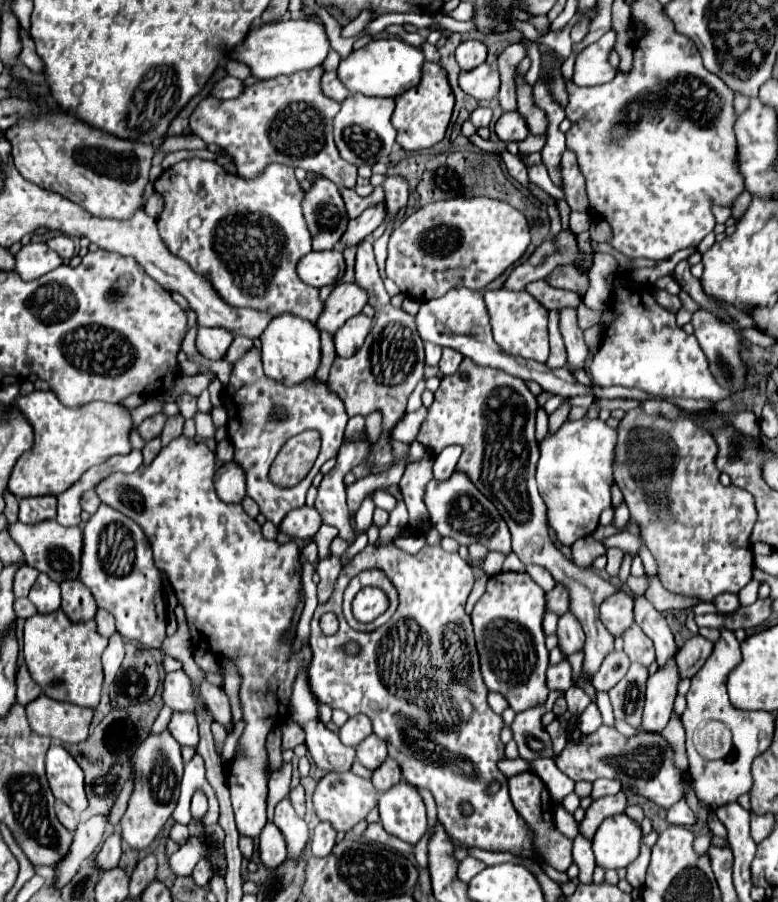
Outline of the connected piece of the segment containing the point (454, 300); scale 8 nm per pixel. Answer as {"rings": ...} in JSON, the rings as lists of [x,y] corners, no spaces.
{"rings":[[[456,287],[450,289],[444,297],[440,299],[430,299],[420,305],[420,311],[416,315],[416,325],[420,331],[420,337],[424,341],[432,341],[440,347],[450,347],[460,351],[464,357],[472,359],[478,365],[490,365],[498,367],[514,377],[520,377],[524,381],[536,381],[544,387],[544,391],[550,391],[554,395],[562,397],[576,397],[576,395],[586,395],[592,393],[590,387],[584,387],[578,383],[566,367],[562,369],[548,369],[546,365],[530,359],[520,359],[516,355],[504,353],[500,345],[492,339],[492,327],[488,321],[488,309],[484,305],[484,297],[480,291],[472,291],[468,287]]]}

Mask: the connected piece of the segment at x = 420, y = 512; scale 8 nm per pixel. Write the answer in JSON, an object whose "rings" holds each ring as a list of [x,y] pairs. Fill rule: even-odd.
{"rings":[[[426,455],[418,461],[412,461],[406,471],[404,477],[400,479],[400,489],[404,493],[404,503],[410,511],[410,529],[412,531],[420,531],[418,529],[418,519],[424,517],[428,519],[426,513],[426,505],[424,505],[424,489],[428,485],[428,481],[432,479],[432,455]]]}

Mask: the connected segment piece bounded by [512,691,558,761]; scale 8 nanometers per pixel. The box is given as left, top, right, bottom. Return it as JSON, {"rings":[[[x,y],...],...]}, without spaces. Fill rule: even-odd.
{"rings":[[[550,691],[548,701],[544,705],[532,707],[532,709],[516,715],[516,719],[512,723],[512,731],[514,731],[514,741],[518,743],[522,759],[534,761],[540,757],[554,757],[552,739],[550,739],[548,731],[544,729],[544,725],[540,723],[540,717],[546,711],[552,711],[552,705],[556,699],[558,699],[556,691]]]}

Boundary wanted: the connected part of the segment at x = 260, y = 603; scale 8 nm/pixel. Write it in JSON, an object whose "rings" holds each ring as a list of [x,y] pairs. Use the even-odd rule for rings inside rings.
{"rings":[[[184,435],[174,439],[168,447],[164,447],[158,457],[148,465],[148,467],[140,467],[136,473],[112,473],[110,477],[106,477],[98,487],[96,487],[96,493],[98,497],[118,509],[120,513],[128,515],[130,519],[134,519],[142,529],[144,533],[148,535],[148,541],[152,543],[152,549],[154,549],[154,563],[158,569],[162,569],[168,579],[170,579],[170,585],[176,593],[176,599],[178,603],[184,607],[186,611],[186,621],[188,621],[188,627],[190,627],[190,635],[192,635],[192,645],[200,651],[210,651],[214,653],[216,657],[220,659],[230,659],[238,673],[240,673],[240,705],[242,705],[242,719],[246,721],[246,727],[244,727],[244,733],[238,741],[238,747],[236,747],[236,753],[234,753],[234,759],[230,761],[230,769],[228,769],[228,787],[230,787],[230,797],[232,797],[232,807],[234,807],[234,815],[236,815],[236,825],[238,825],[238,831],[240,835],[248,835],[252,839],[256,839],[260,835],[260,831],[264,829],[266,825],[266,797],[268,797],[268,753],[266,753],[266,737],[270,733],[270,729],[274,729],[278,723],[284,723],[288,719],[288,705],[290,705],[290,695],[292,695],[292,685],[296,681],[296,673],[300,673],[302,669],[306,669],[310,665],[310,659],[312,659],[312,649],[310,645],[302,645],[300,651],[292,653],[292,645],[294,645],[294,637],[286,637],[288,635],[288,629],[292,627],[292,617],[294,617],[294,611],[296,611],[296,605],[300,600],[299,593],[303,590],[302,583],[302,565],[300,562],[300,550],[296,541],[288,541],[288,543],[278,543],[278,541],[268,541],[264,539],[262,535],[262,527],[258,525],[256,519],[252,519],[250,515],[246,515],[246,511],[242,509],[240,503],[236,505],[226,505],[224,501],[218,499],[216,491],[214,491],[214,473],[216,473],[216,455],[214,451],[208,449],[206,443],[202,441],[194,441],[194,439],[186,439]]]}

